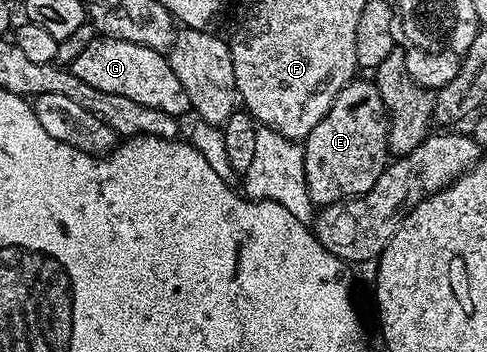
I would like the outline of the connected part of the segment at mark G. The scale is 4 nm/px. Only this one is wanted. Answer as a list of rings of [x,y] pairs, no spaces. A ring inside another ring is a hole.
[[[99,35],[93,43],[89,43],[89,47],[85,47],[85,51],[81,51],[81,55],[77,55],[77,59],[73,59],[69,68],[73,75],[77,75],[77,79],[81,79],[81,83],[89,83],[89,87],[97,87],[97,91],[109,91],[109,95],[125,95],[133,99],[133,103],[141,103],[141,107],[157,107],[157,111],[165,111],[177,118],[182,118],[183,112],[186,114],[190,110],[189,95],[185,95],[181,79],[173,75],[170,60],[162,52],[147,46]]]

